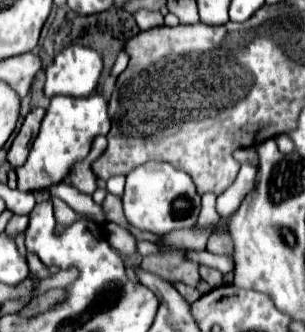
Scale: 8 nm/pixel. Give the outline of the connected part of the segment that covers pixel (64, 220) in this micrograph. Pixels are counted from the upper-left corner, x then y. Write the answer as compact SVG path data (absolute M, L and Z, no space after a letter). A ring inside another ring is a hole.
M52 197L52 203L54 203L54 215L56 215L56 233L62 233L62 231L64 231L66 227L70 227L74 221L80 221L80 219L92 221L92 217L76 213L74 209L70 209L70 207L68 207L62 199L58 199L58 197Z

